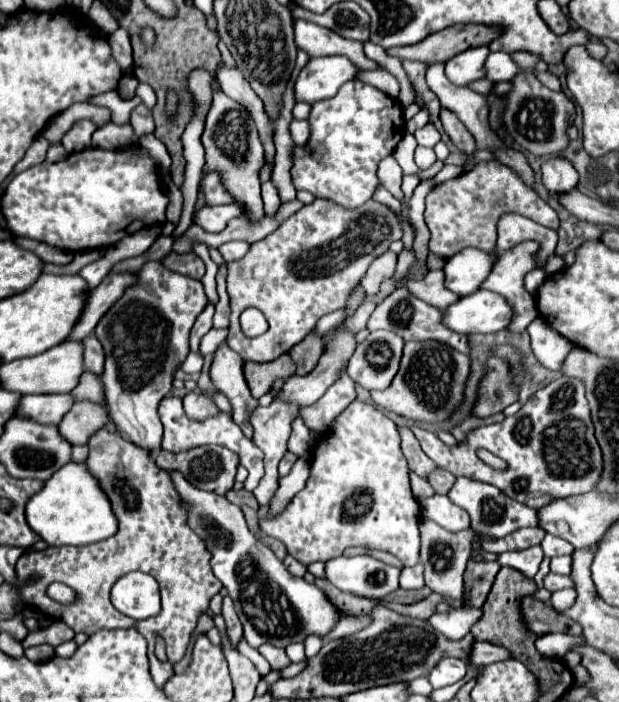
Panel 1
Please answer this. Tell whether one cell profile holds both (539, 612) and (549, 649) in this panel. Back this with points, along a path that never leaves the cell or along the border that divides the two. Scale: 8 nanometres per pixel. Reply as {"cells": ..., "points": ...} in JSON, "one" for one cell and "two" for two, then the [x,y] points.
{"cells":"two","points":[[536,638],[541,637],[541,635],[548,635],[549,633],[558,632],[568,633],[576,636],[581,636],[582,634]]}

